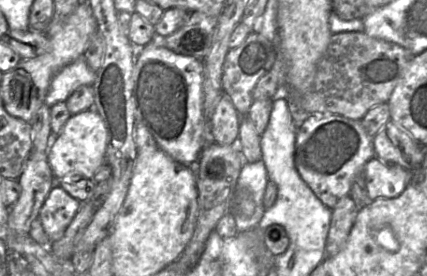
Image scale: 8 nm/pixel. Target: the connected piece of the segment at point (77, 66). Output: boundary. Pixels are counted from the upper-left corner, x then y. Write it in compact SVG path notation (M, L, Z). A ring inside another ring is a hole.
M84 56L66 65L52 78L45 103L51 108L58 102L66 102L78 87L92 86L96 74L86 63Z

